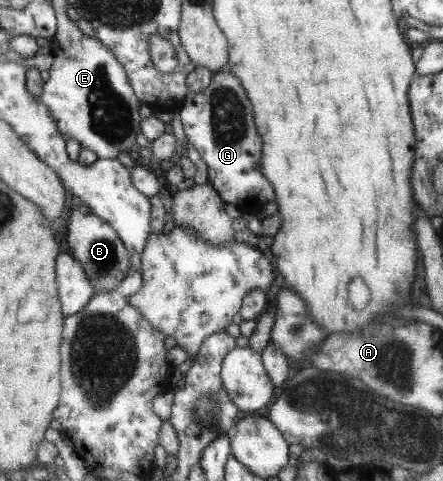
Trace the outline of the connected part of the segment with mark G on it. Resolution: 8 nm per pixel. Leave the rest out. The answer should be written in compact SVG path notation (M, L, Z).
M226 70L215 72L212 75L211 83L205 90L201 90L199 92L189 92L189 96L184 97L184 103L181 104L179 113L188 143L191 143L191 145L197 149L201 159L203 159L203 161L207 164L207 168L209 170L209 183L213 186L213 189L217 190L217 193L220 194L225 201L236 205L245 217L257 215L257 211L259 211L259 209L263 209L263 205L265 205L265 203L269 203L269 201L275 201L276 190L273 189L273 186L271 186L271 182L269 182L269 180L263 176L262 170L260 169L261 145L263 145L263 139L261 139L259 132L257 132L255 116L253 116L253 106L251 106L251 102L249 101L247 90L244 88L243 83L240 81L240 78L236 76L236 74Z

